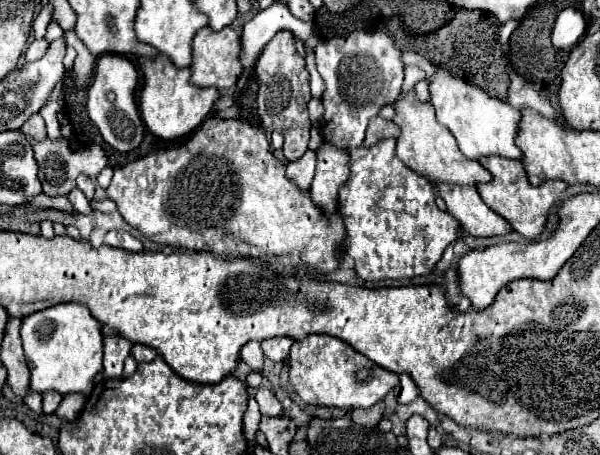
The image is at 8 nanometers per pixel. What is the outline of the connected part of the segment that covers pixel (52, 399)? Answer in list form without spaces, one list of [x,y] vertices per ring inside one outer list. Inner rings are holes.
[[[45,392],[43,394],[43,410],[45,410],[45,414],[53,414],[59,408],[59,404],[61,404],[59,394],[55,394],[55,392]]]

